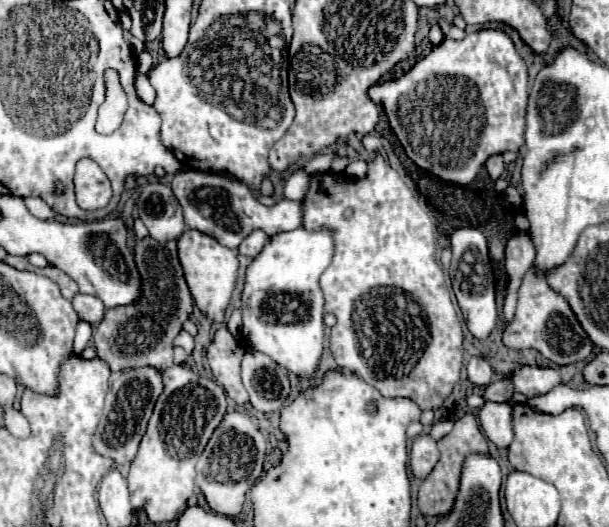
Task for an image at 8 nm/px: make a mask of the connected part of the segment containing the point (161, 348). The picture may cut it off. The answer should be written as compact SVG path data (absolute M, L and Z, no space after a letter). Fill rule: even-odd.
M145 237L135 245L135 261L143 281L143 301L105 311L103 321L93 333L97 357L105 361L111 371L123 371L129 367L155 367L165 371L173 365L171 341L183 329L181 325L191 313L193 299L191 293L187 293L175 241L159 243L153 237Z

